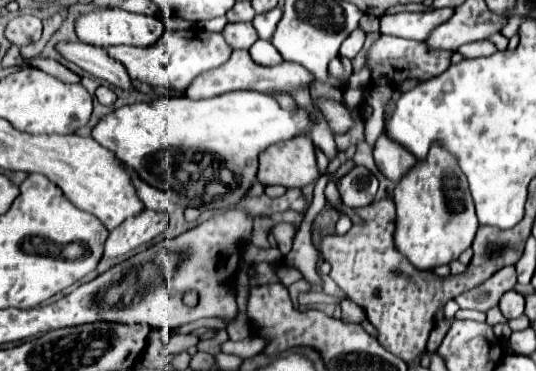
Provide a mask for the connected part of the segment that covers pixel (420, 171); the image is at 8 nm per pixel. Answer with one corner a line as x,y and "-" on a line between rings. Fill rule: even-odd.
433,143
427,159
417,161
415,167
397,183
395,207
395,245
417,269
423,271
457,259
467,247
471,247
479,227
467,177
455,157
441,143

